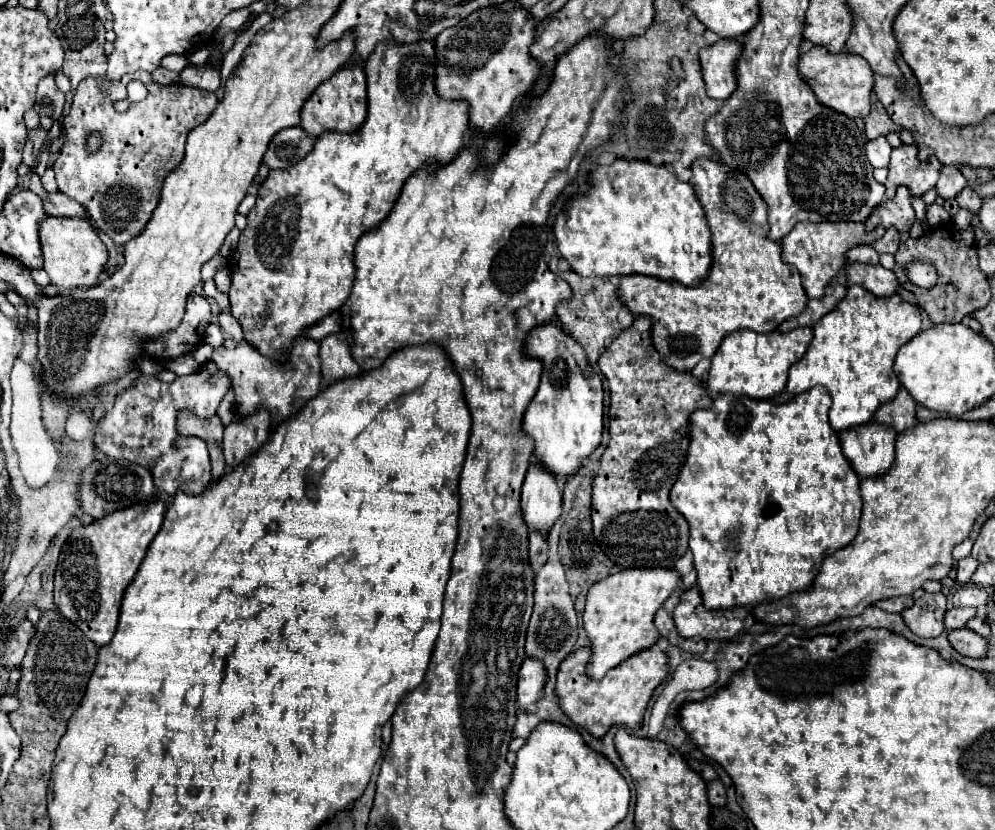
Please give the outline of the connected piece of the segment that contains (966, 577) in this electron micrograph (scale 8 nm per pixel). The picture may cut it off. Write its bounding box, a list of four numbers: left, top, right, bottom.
[956,555,978,585]

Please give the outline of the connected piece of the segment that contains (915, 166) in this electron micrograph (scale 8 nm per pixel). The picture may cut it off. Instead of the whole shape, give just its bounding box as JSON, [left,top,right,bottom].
[884,143,940,199]

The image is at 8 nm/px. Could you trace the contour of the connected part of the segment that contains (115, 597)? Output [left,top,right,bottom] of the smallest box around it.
[54,497,166,647]

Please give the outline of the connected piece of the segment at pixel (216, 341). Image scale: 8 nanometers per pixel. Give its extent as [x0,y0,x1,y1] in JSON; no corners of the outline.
[204,323,224,349]

